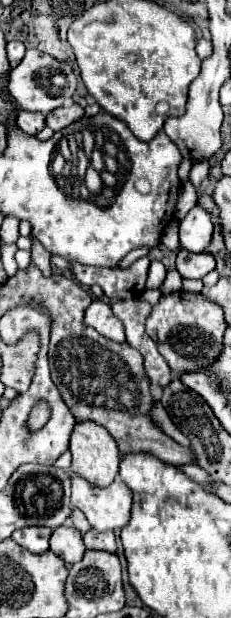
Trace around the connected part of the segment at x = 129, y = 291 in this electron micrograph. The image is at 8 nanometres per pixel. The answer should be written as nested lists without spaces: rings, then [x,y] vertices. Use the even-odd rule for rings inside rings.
[[[148,257],[136,259],[128,269],[120,269],[120,267],[98,269],[98,267],[82,265],[78,261],[68,261],[68,263],[78,283],[82,283],[84,287],[100,285],[108,299],[122,299],[122,297],[138,297],[144,291],[150,259]]]

